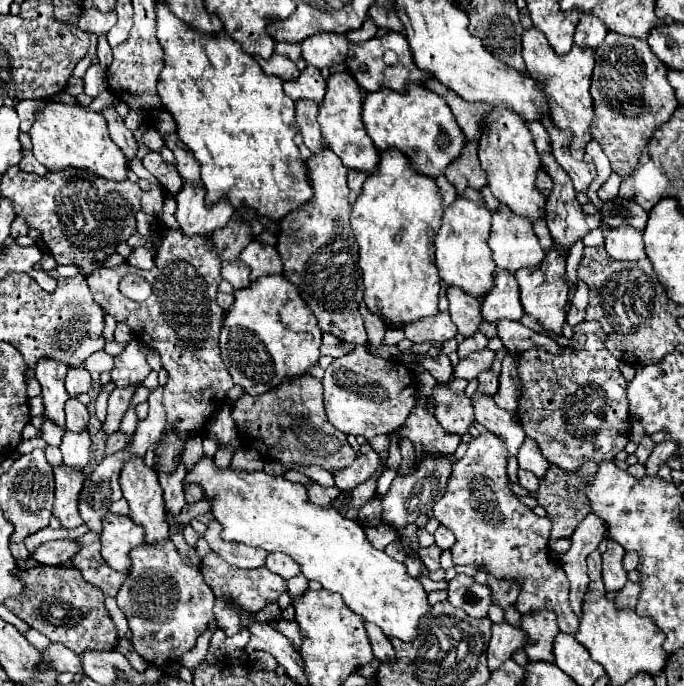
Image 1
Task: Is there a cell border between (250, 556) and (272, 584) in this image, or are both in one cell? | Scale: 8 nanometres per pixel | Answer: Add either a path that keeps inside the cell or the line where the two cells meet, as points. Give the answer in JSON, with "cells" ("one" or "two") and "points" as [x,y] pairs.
{"cells":"two","points":[[212,552],[217,553],[230,565],[235,565],[240,569],[252,570],[265,566]]}

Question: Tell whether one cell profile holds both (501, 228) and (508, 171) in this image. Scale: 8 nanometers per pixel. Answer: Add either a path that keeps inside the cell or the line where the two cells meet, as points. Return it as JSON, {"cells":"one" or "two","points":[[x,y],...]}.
{"cells":"two","points":[[499,204],[505,205],[508,209],[510,209],[512,213],[515,213],[515,216],[526,217],[526,219],[530,221],[531,224],[533,224]]}

